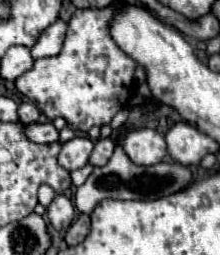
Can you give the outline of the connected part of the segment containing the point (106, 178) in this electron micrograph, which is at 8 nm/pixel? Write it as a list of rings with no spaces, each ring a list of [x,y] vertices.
[[[118,145],[112,159],[102,167],[94,167],[94,171],[90,173],[86,183],[76,189],[74,203],[80,213],[92,213],[94,207],[102,199],[136,199],[136,201],[162,199],[164,195],[174,195],[176,191],[186,189],[190,185],[190,181],[192,181],[192,171],[188,167],[174,163],[174,161],[172,163],[162,161],[162,163],[156,163],[150,167],[136,165],[128,159],[124,149]]]

